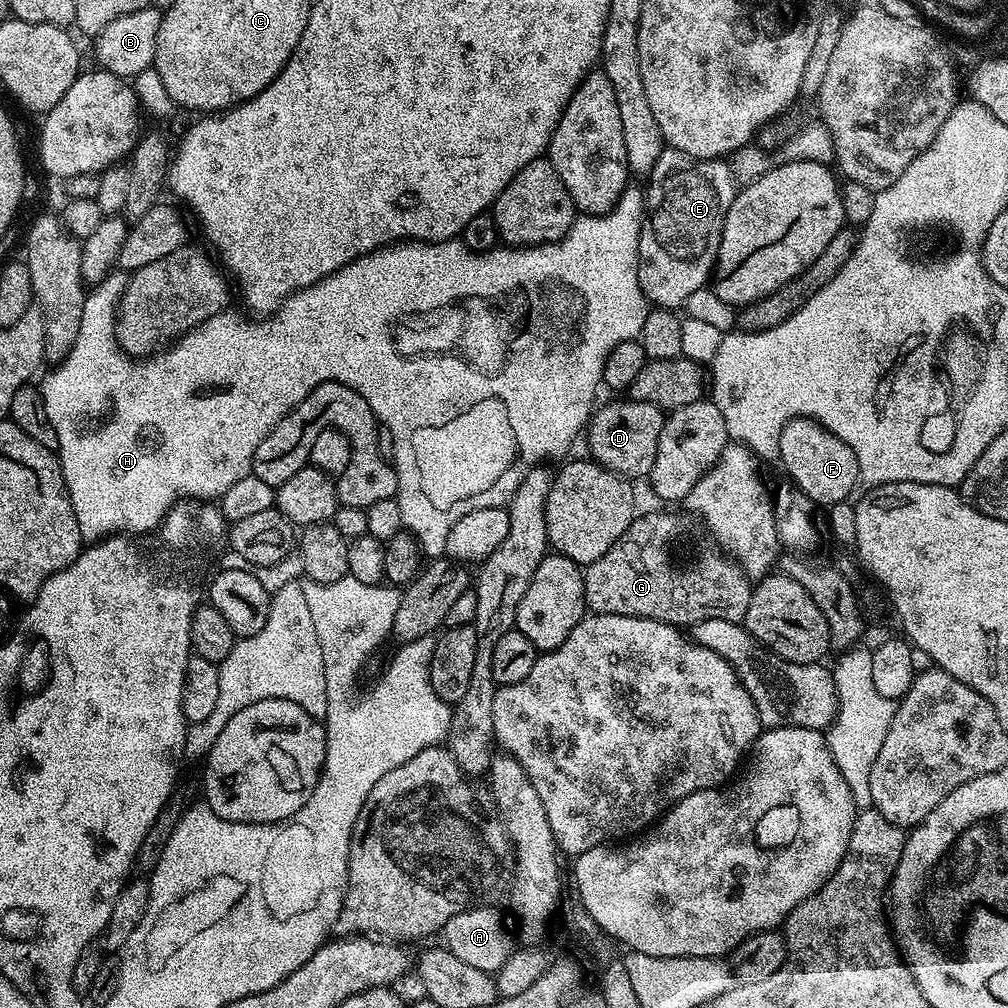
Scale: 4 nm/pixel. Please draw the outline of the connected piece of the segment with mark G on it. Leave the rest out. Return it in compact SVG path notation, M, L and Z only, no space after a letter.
M648 512L645 516L644 513L637 515L624 537L614 542L614 546L610 546L610 550L606 550L602 558L583 569L584 603L589 613L597 616L641 616L647 620L677 626L691 626L710 618L743 621L750 606L753 581L744 575L739 564L713 547L707 539L704 541L700 537L701 529L691 515L683 515L679 516L676 512Z

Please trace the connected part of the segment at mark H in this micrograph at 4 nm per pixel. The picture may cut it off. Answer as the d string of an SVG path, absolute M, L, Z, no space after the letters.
M629 186L624 189L616 207L607 214L577 215L565 236L552 244L497 246L476 252L460 238L434 241L405 238L375 248L373 252L366 252L337 272L331 272L326 278L293 292L282 301L279 308L265 315L268 316L265 320L247 320L233 310L225 310L202 322L191 332L185 332L173 343L176 344L173 348L160 353L157 351L147 358L129 356L116 340L118 309L124 298L124 286L128 283L129 273L114 270L85 295L82 326L78 326L78 338L74 338L70 354L63 364L55 365L52 373L38 384L46 418L50 426L54 426L54 434L58 434L60 469L68 497L74 506L74 514L78 518L81 541L99 542L117 534L148 532L151 528L153 531L163 524L173 504L179 504L182 500L212 502L223 496L226 490L230 490L230 486L234 486L234 482L238 482L238 478L253 475L252 467L257 463L254 450L258 450L258 442L262 442L262 438L266 438L266 434L270 434L270 430L274 430L274 426L278 426L286 414L293 412L298 402L305 400L317 386L329 380L350 386L350 390L362 394L377 421L383 428L390 430L390 438L394 438L390 460L396 470L394 498L398 502L398 510L402 510L402 522L405 529L419 541L425 557L439 557L445 551L444 543L458 518L474 510L505 507L532 468L548 462L544 460L559 461L567 457L572 443L579 436L581 439L597 403L596 391L602 388L604 367L606 358L610 358L610 350L614 350L618 342L637 339L650 311L650 301L640 285L638 254L640 225L645 215L645 193L641 189L639 192L635 186Z

